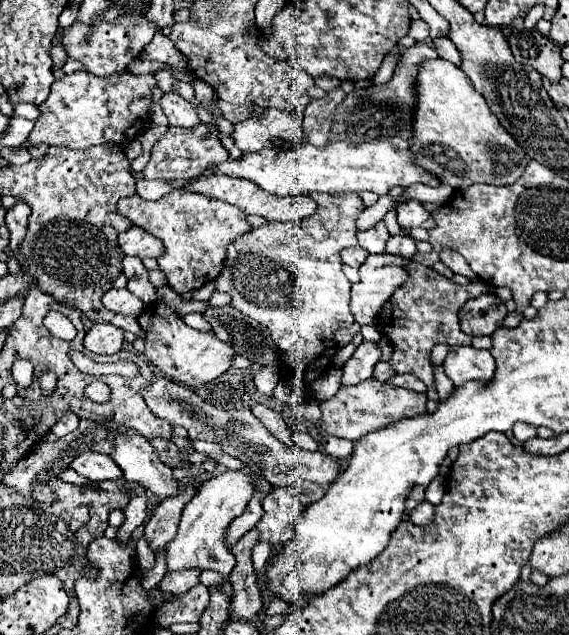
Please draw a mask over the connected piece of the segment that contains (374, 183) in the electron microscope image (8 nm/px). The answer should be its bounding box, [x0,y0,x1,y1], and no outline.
[207,44,441,196]

